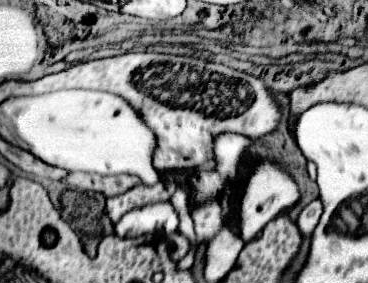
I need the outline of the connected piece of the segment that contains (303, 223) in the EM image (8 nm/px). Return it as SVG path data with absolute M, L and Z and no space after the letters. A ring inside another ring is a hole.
M320 200L310 202L310 204L300 212L300 216L298 216L298 220L296 220L296 226L300 228L300 232L302 232L302 236L304 236L306 240L310 240L310 234L312 234L314 228L318 226L320 216L322 216L322 202L320 202Z

